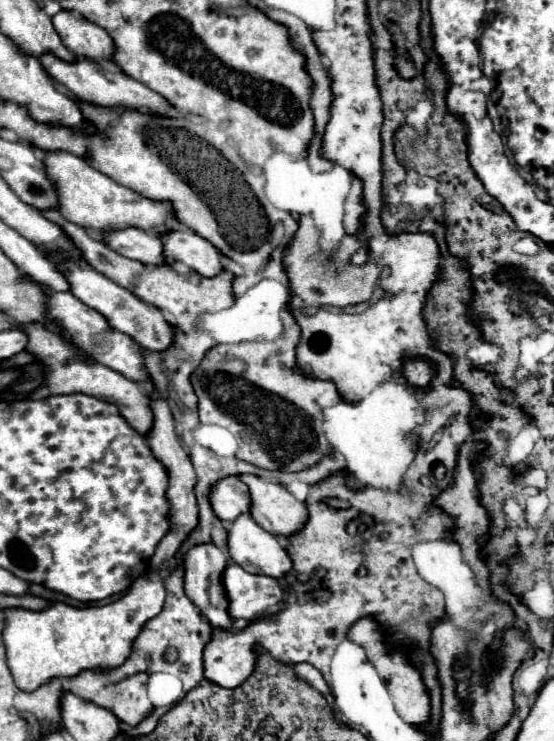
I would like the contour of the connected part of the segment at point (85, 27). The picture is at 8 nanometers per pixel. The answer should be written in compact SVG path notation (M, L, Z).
M60 11L52 17L52 25L60 35L62 43L74 55L88 55L88 59L110 59L112 39L110 35L94 25L92 21L80 17L74 11Z

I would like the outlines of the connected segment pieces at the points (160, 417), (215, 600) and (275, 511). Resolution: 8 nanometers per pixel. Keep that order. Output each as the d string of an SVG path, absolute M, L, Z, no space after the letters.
M156 389L150 393L150 407L154 413L154 423L152 429L146 437L152 455L164 465L166 473L168 473L168 503L170 503L170 531L164 535L164 539L160 541L160 545L156 547L156 553L150 559L150 567L152 569L164 569L168 567L168 563L176 563L174 561L174 553L180 547L180 543L186 539L186 535L192 531L192 527L196 527L196 519L198 519L198 507L196 507L196 499L192 499L192 487L196 485L196 473L194 467L190 463L188 453L182 447L182 441L178 439L176 431L174 431L174 419L170 413L170 405L166 403L166 399L162 399Z
M200 543L186 551L184 557L184 591L192 599L192 603L204 613L212 627L230 629L230 615L228 615L228 599L224 595L224 587L220 587L220 571L224 571L224 563L228 563L226 547L216 543Z
M238 475L250 489L250 515L268 533L288 537L292 531L304 527L308 519L306 505L298 501L282 485L258 475Z

